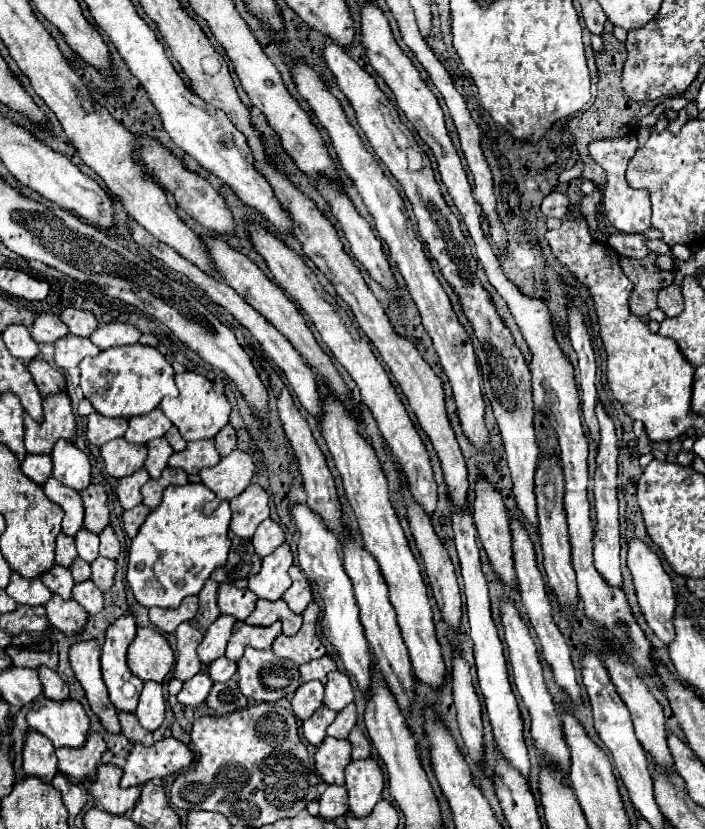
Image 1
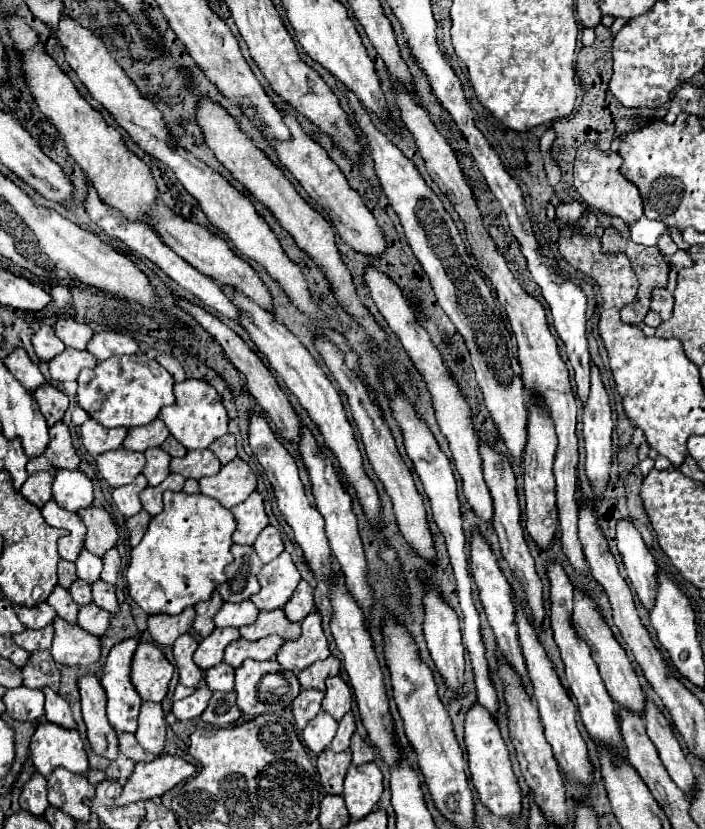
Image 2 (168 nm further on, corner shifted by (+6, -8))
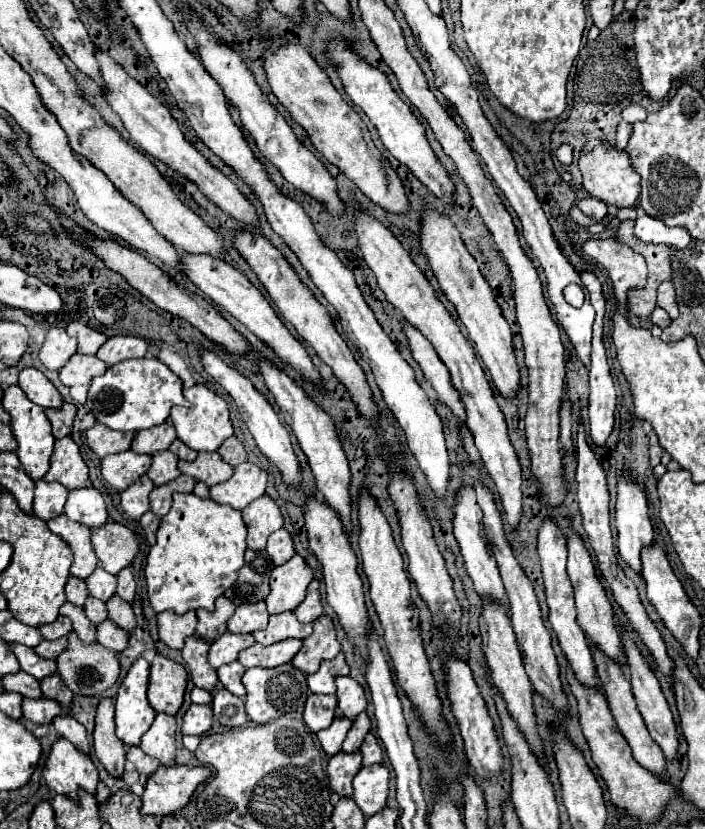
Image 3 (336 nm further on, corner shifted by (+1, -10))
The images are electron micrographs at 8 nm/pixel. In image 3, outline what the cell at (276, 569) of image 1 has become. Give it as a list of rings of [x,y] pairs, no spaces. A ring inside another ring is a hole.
[[[295,554],[285,564],[277,566],[271,572],[271,592],[265,598],[269,614],[281,614],[287,610],[295,610],[307,592],[309,582],[315,578],[313,570],[307,566],[305,558]]]

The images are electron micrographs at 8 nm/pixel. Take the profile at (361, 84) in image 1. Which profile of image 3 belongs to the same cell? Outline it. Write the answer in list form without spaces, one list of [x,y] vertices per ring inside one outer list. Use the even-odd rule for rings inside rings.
[[[427,208],[423,214],[421,248],[423,248],[423,254],[431,262],[431,268],[439,280],[441,290],[455,304],[461,322],[469,330],[469,336],[475,344],[477,356],[489,368],[491,378],[493,378],[495,386],[499,388],[499,392],[511,400],[519,390],[519,368],[517,368],[513,346],[511,346],[511,328],[509,328],[507,320],[503,318],[497,302],[493,300],[493,292],[491,292],[487,280],[483,278],[483,274],[479,272],[475,258],[463,246],[459,232],[451,224],[451,220],[447,216],[433,212],[431,208]]]

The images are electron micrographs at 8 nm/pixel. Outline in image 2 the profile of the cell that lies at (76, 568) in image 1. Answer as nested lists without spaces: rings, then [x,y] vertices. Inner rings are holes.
[[[76,580],[72,586],[70,586],[70,596],[74,598],[76,604],[88,604],[92,600],[92,592],[90,592],[90,586],[84,584],[84,580]]]

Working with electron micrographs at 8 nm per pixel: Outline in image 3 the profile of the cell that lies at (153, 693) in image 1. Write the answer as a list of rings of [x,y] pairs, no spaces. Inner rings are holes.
[[[157,714],[153,726],[141,740],[141,750],[157,758],[163,766],[171,766],[175,762],[175,732],[175,718],[169,714]]]

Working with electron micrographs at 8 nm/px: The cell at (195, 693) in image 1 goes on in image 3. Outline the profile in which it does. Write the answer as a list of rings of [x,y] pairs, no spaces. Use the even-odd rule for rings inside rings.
[[[191,704],[191,708],[187,710],[185,718],[183,718],[183,734],[191,734],[191,736],[201,736],[207,730],[211,730],[213,726],[213,708],[211,704]]]

